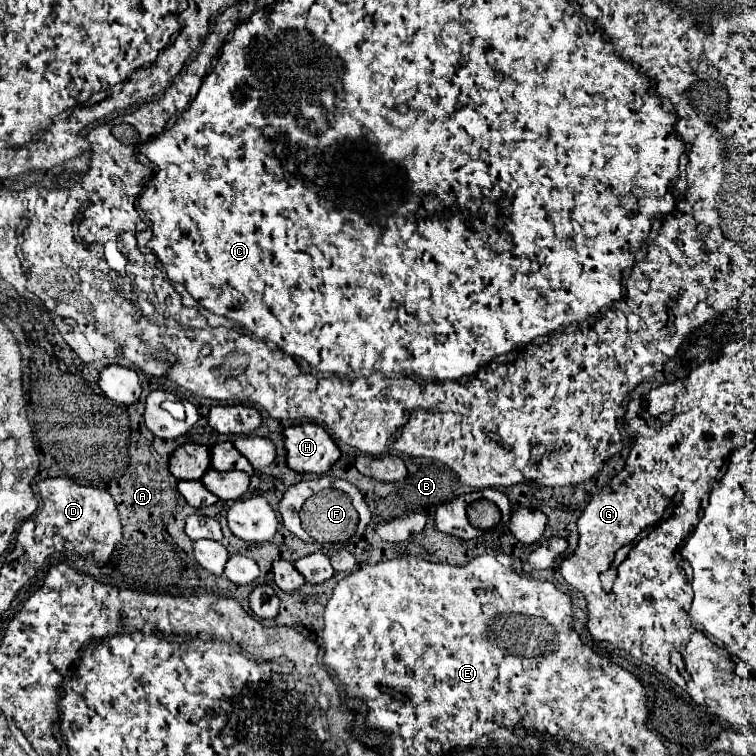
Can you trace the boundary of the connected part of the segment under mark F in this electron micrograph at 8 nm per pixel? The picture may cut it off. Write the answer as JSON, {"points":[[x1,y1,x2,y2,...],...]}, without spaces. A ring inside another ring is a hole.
{"points":[[330,477,330,485,332,487,322,489,316,495,312,495,300,509,300,519,302,519,304,531,314,541,320,541,320,543,338,543,338,541,350,539,358,529,360,515,370,515,362,493,354,485,350,485,344,479,334,479,332,481,332,477]]}

